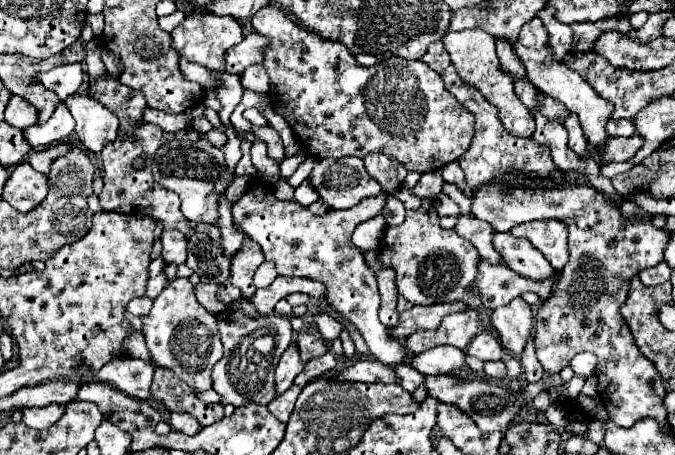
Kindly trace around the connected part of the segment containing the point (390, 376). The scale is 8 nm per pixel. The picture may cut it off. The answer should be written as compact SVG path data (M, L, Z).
M360 360L354 366L342 370L338 380L394 384L394 382L398 382L398 376L394 376L394 368L392 366L386 366L386 364L378 362L378 360Z

